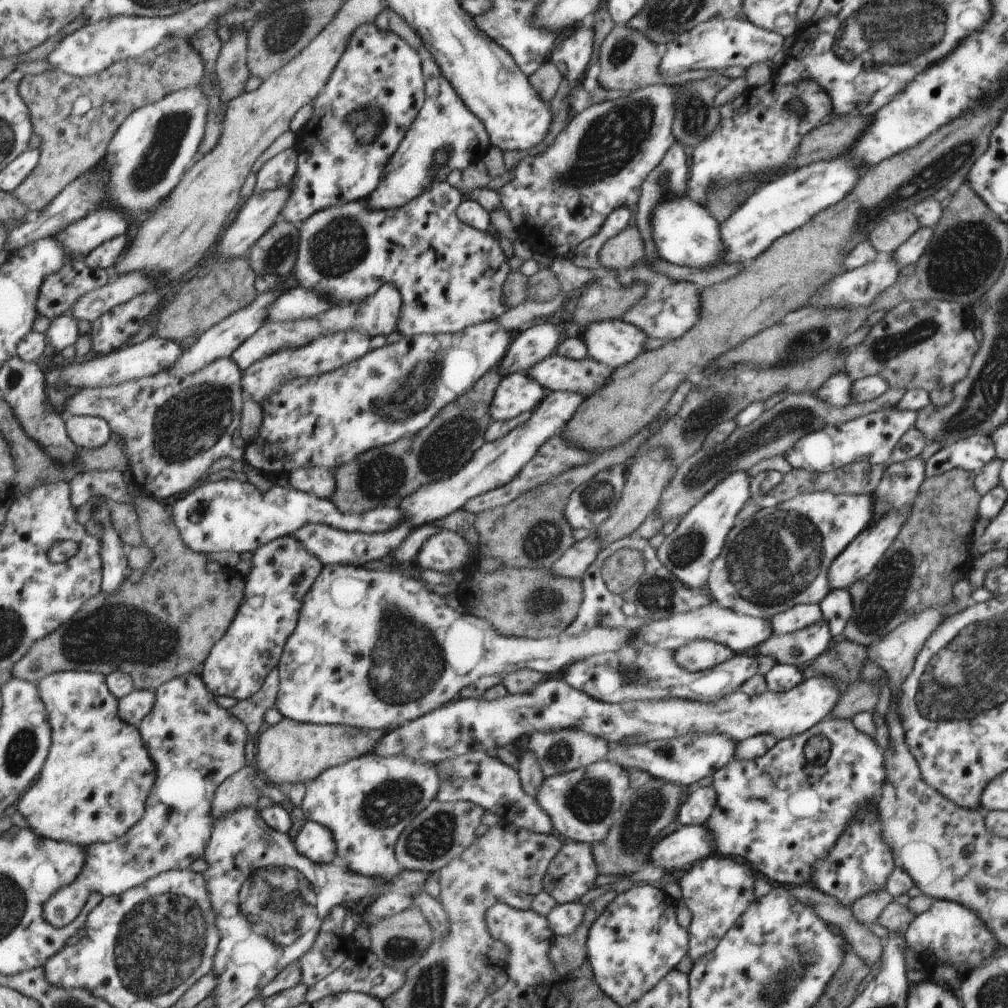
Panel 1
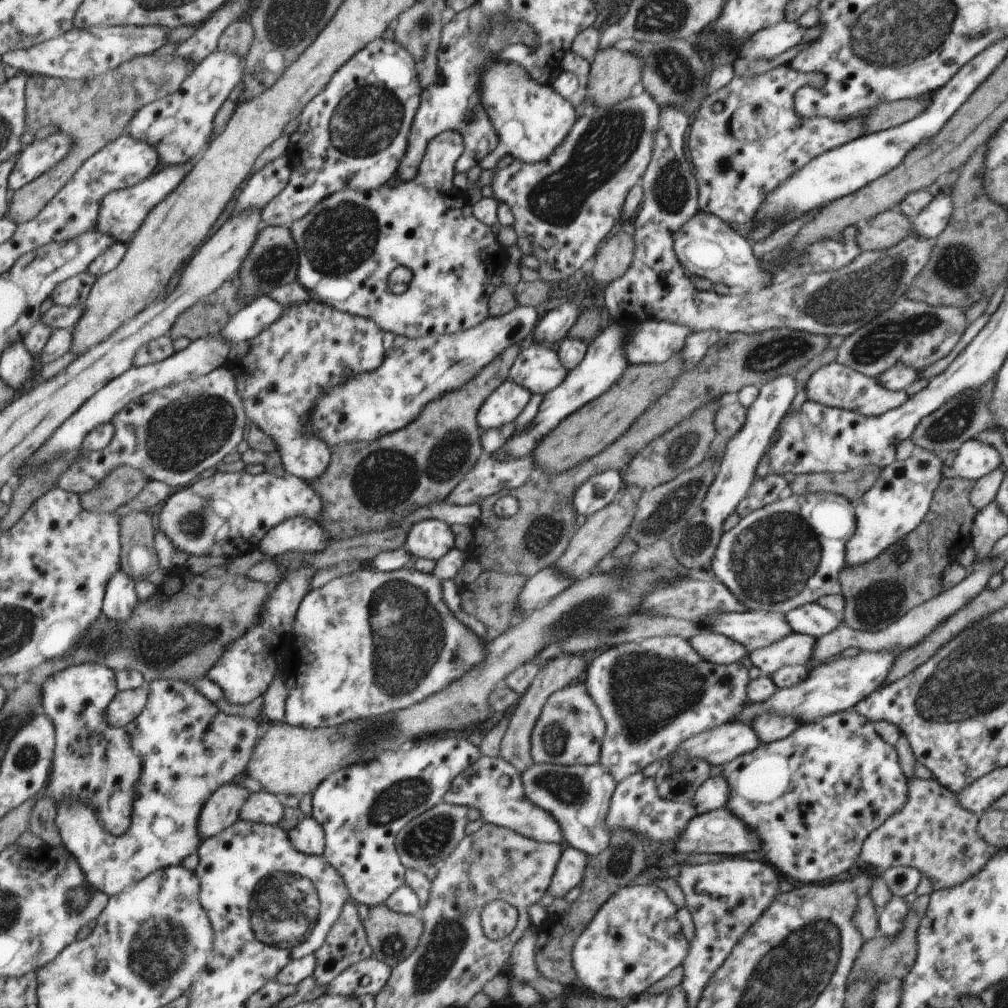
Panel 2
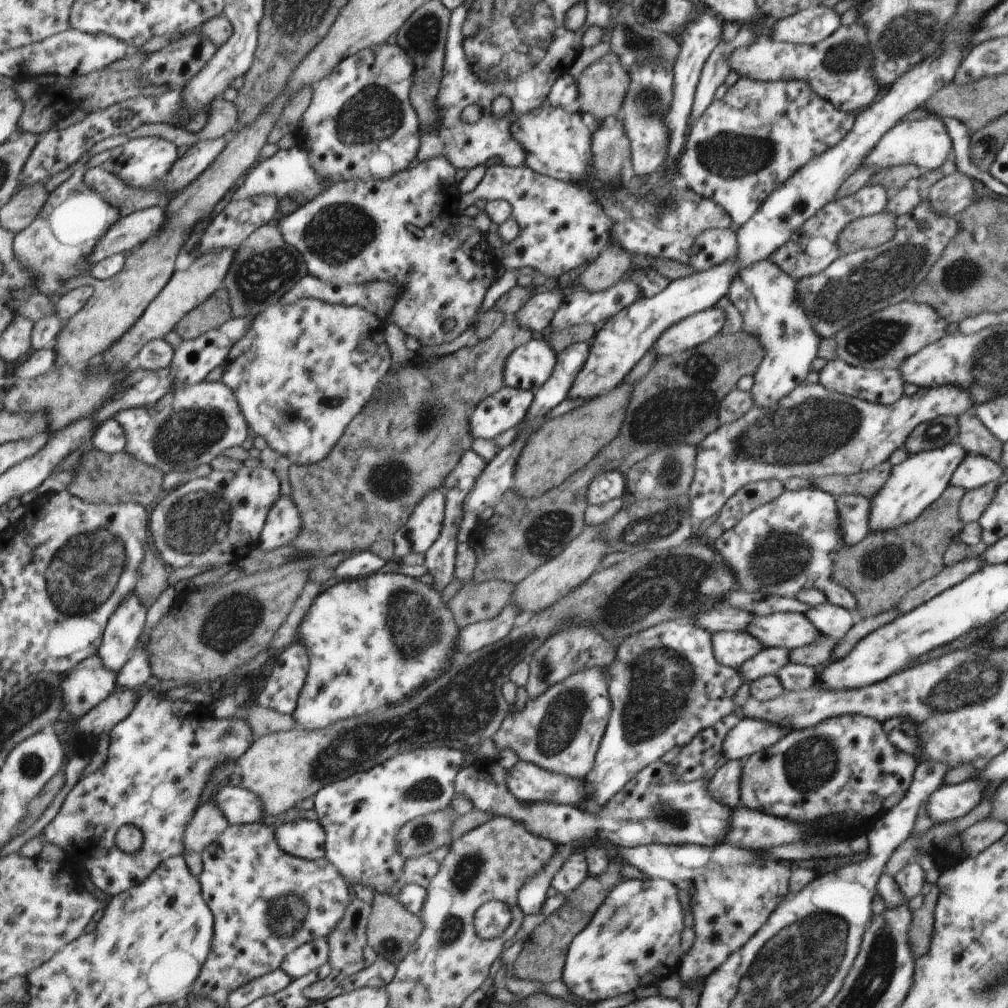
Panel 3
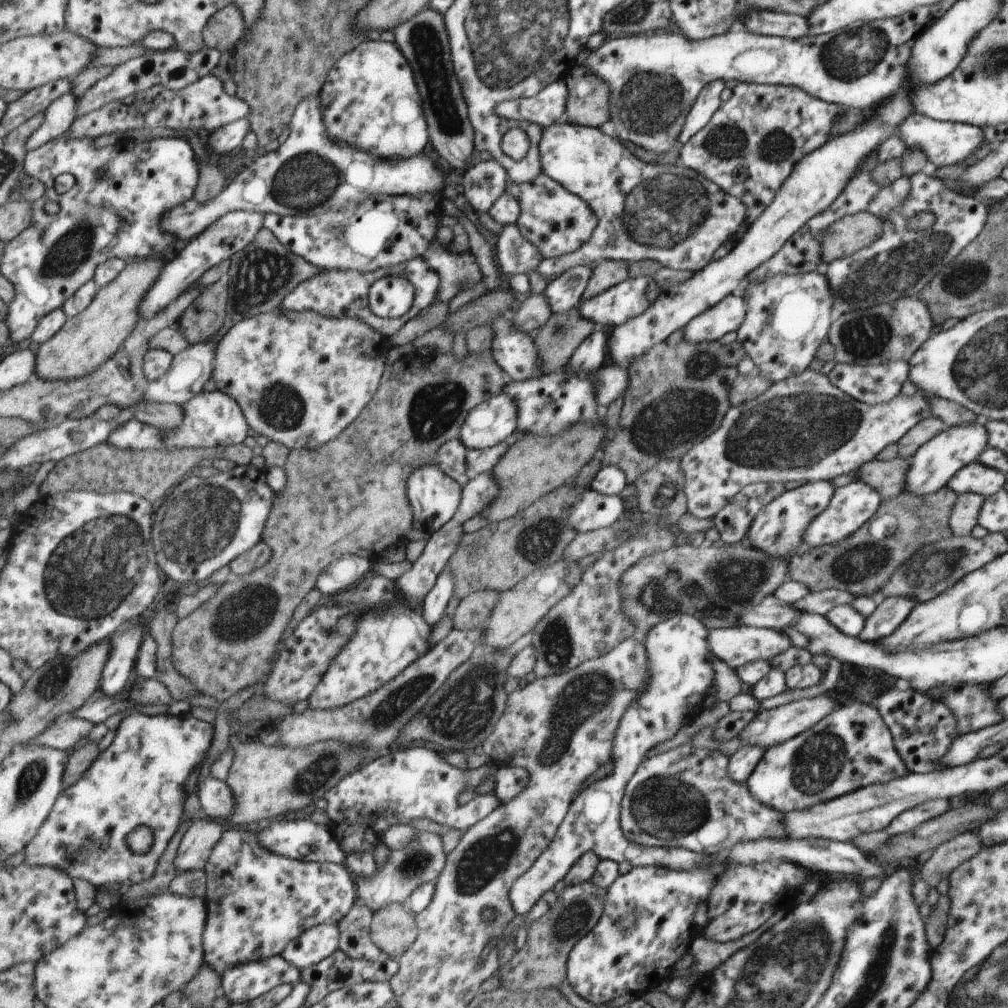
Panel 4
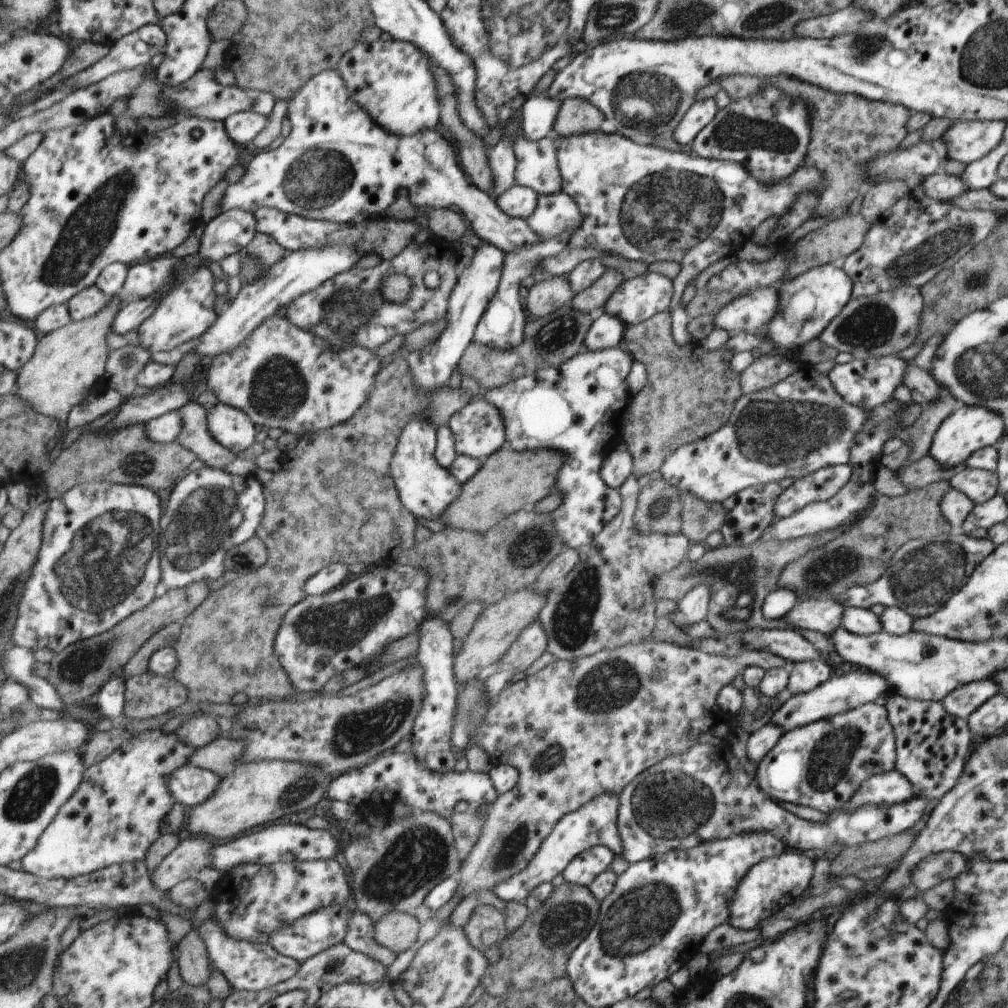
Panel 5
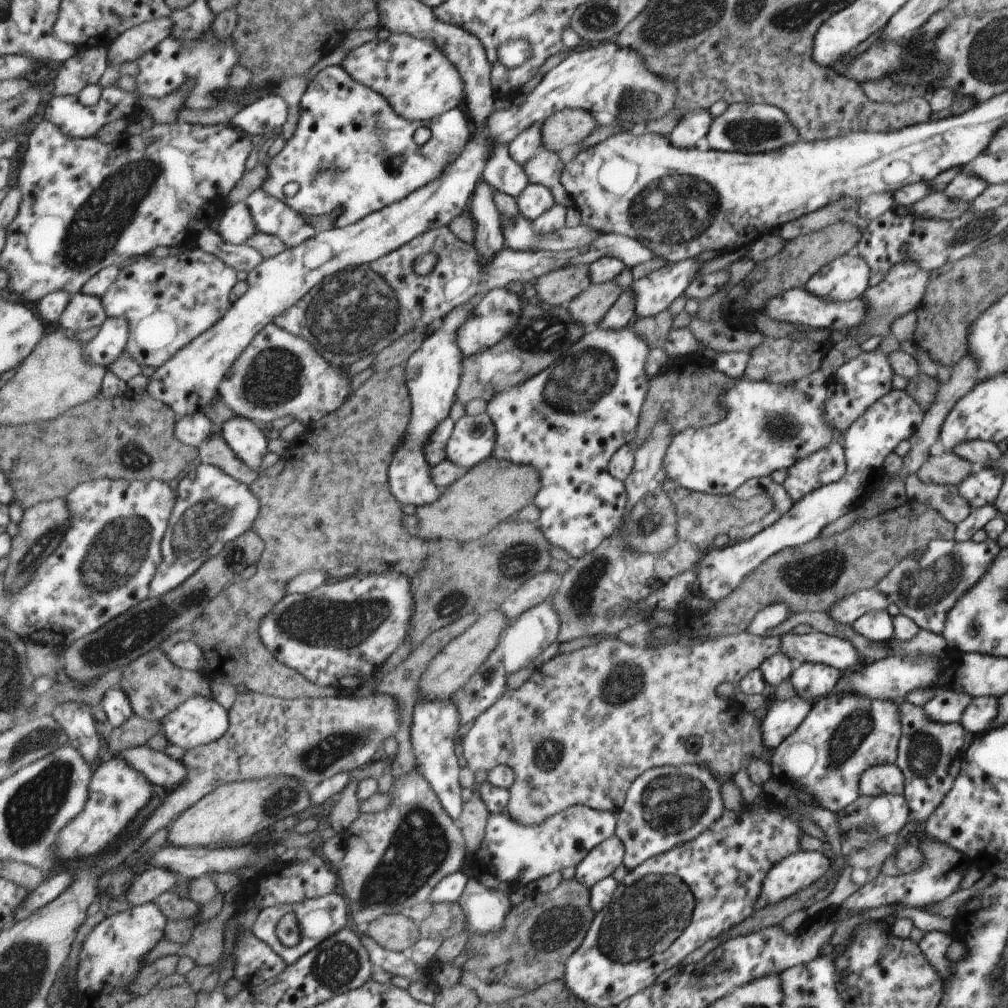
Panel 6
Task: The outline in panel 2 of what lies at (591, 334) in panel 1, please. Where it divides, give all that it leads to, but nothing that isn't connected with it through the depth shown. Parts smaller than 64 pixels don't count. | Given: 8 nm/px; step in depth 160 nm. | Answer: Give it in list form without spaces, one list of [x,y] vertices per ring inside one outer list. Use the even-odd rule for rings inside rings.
[[[646,319],[633,323],[633,330],[627,332],[625,338],[625,354],[631,365],[667,362],[684,348],[685,337],[691,334],[689,328],[663,320]]]

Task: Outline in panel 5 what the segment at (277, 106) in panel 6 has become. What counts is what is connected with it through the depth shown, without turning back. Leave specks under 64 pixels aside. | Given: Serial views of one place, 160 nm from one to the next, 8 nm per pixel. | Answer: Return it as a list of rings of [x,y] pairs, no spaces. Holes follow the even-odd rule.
[[[244,111],[227,118],[225,126],[227,126],[227,134],[231,134],[233,142],[238,142],[240,145],[247,144],[255,136],[259,136],[265,130],[267,122],[268,116],[257,114],[257,112]]]

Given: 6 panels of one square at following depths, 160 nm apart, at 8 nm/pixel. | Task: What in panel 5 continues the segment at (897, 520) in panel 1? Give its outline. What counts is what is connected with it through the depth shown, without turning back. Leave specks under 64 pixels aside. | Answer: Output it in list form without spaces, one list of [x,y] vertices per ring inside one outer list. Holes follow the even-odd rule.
[[[961,405],[939,424],[937,431],[933,434],[927,455],[933,458],[939,466],[957,470],[963,466],[972,453],[975,453],[975,450],[996,445],[1005,433],[1005,428],[1003,416],[981,406]]]

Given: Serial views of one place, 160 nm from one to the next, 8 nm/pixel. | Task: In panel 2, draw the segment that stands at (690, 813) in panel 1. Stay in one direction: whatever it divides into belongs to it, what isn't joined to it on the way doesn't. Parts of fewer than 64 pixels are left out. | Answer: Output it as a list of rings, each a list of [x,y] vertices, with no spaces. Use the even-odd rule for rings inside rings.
[[[723,776],[707,778],[695,795],[691,798],[691,804],[695,806],[697,815],[704,814],[719,808],[724,808],[730,798],[730,787],[727,786]]]

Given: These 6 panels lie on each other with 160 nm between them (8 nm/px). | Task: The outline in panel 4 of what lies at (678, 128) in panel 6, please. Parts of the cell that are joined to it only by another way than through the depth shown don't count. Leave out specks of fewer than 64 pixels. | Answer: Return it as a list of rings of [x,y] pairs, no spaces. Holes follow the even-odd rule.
[[[715,80],[703,86],[701,93],[698,95],[698,99],[691,106],[689,112],[687,112],[682,131],[679,134],[680,145],[687,142],[693,134],[701,130],[711,119],[711,116],[721,104],[719,94],[721,94],[723,88],[723,80]]]

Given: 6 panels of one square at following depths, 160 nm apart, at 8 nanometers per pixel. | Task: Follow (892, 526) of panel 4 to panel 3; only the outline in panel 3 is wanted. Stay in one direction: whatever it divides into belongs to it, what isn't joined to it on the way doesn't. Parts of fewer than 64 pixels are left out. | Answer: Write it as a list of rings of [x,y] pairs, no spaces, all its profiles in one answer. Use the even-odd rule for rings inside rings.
[[[949,485],[914,522],[881,532],[871,530],[863,541],[853,546],[839,546],[835,550],[831,577],[855,598],[856,619],[893,609],[901,596],[939,573],[944,566],[942,558],[946,549],[961,530],[958,507],[965,492],[963,488]]]

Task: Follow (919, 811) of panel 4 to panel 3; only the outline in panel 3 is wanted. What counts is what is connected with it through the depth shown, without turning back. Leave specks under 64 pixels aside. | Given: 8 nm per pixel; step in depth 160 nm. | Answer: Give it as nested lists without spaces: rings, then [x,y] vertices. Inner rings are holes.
[[[967,781],[941,786],[927,798],[925,813],[933,823],[944,823],[968,814],[982,800],[985,782]]]

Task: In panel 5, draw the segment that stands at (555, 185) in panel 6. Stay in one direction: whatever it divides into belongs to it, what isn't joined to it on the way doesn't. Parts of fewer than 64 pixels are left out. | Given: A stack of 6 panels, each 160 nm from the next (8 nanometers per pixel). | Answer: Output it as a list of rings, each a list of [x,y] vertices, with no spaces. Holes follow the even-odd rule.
[[[522,126],[515,134],[517,169],[515,185],[533,188],[542,194],[557,194],[562,191],[562,176],[559,175],[555,142],[549,138],[531,142],[525,138]]]

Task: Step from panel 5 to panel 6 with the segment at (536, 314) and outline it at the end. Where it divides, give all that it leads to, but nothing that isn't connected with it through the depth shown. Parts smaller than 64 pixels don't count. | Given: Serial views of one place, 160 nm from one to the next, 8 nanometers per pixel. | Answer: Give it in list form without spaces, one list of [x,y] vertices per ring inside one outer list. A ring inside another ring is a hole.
[[[588,265],[563,267],[538,278],[535,289],[538,298],[548,307],[569,304],[589,285]]]

